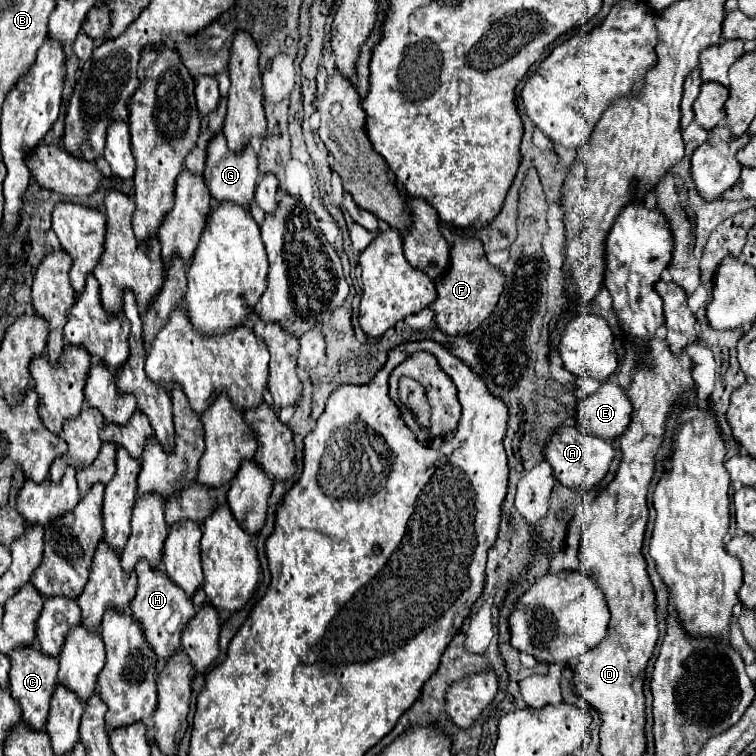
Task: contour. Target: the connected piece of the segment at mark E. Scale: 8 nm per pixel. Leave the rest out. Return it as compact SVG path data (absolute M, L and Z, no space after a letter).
M603 382L595 394L577 402L575 419L580 432L615 440L625 432L631 412L625 390L615 382Z

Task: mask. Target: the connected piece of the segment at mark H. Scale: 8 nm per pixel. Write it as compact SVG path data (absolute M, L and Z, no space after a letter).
M141 560L139 566L135 566L135 572L139 582L137 582L137 594L131 602L131 612L137 624L141 626L147 644L157 654L157 662L163 664L171 656L181 652L181 632L187 620L191 620L191 616L195 616L197 610L193 608L191 600L187 600L187 596L183 596L183 592L179 592L179 588L175 588L175 584L167 580L167 576L161 570L149 568L145 560Z

